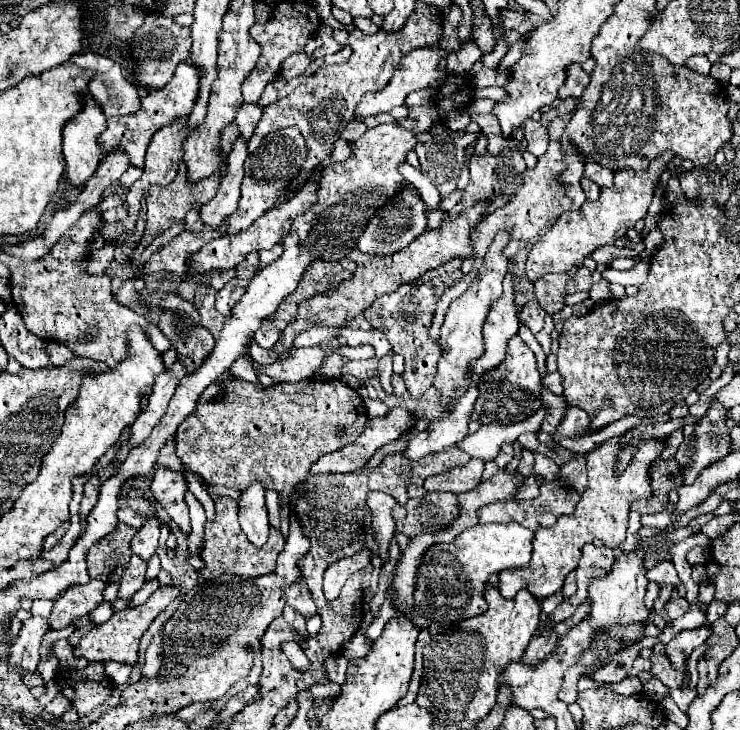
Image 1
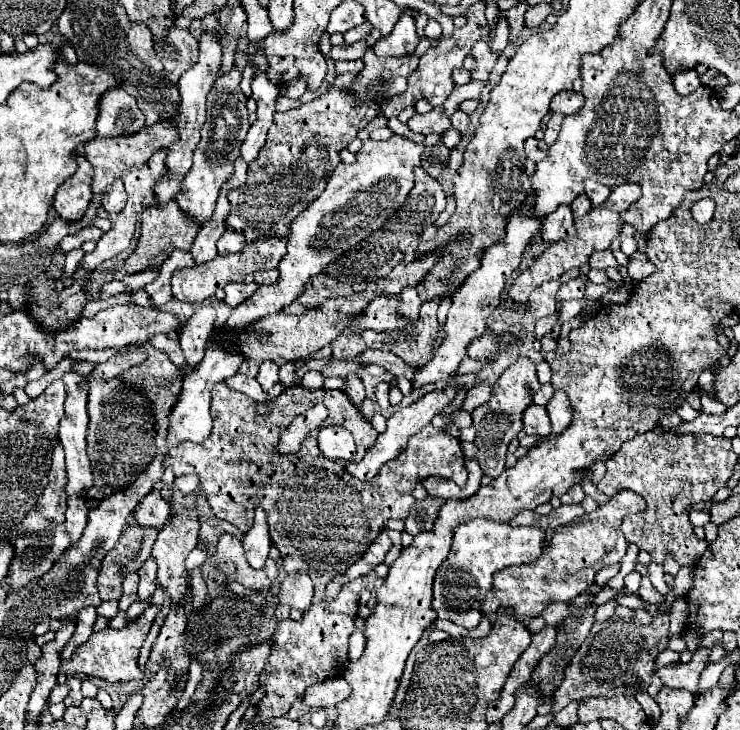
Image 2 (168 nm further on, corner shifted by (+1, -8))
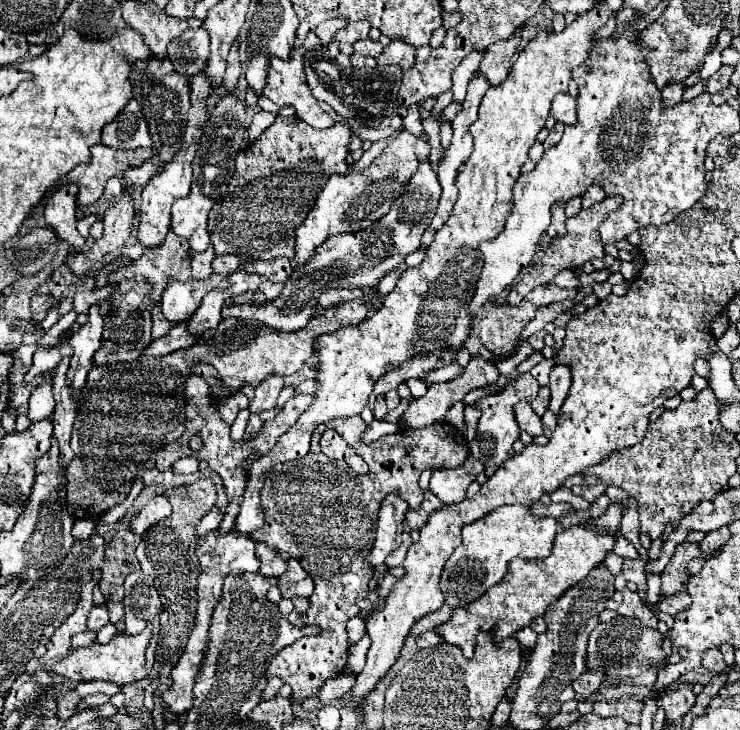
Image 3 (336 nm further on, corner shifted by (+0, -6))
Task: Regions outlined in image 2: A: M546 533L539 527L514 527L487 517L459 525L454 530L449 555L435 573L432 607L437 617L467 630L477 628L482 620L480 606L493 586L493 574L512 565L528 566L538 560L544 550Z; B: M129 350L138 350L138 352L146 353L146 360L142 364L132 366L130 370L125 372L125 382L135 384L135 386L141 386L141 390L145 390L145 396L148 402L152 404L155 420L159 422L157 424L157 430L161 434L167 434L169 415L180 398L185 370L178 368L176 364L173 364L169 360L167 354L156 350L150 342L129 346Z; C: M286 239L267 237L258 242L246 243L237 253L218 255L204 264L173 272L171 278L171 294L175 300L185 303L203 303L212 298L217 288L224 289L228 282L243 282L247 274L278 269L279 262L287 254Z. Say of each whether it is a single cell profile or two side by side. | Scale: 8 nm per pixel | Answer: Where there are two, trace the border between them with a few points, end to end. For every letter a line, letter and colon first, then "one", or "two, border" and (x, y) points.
A: one
B: one
C: one

